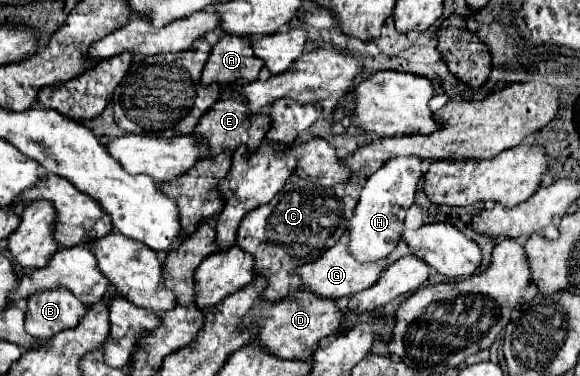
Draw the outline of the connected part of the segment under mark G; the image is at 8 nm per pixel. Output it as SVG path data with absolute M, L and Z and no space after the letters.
M340 240L336 246L326 250L324 256L320 256L316 262L300 266L300 274L304 274L304 284L314 294L322 298L342 298L342 296L358 294L370 288L372 284L376 284L380 274L388 268L388 264L390 264L390 258L382 258L376 262L360 262L350 254L346 240Z

